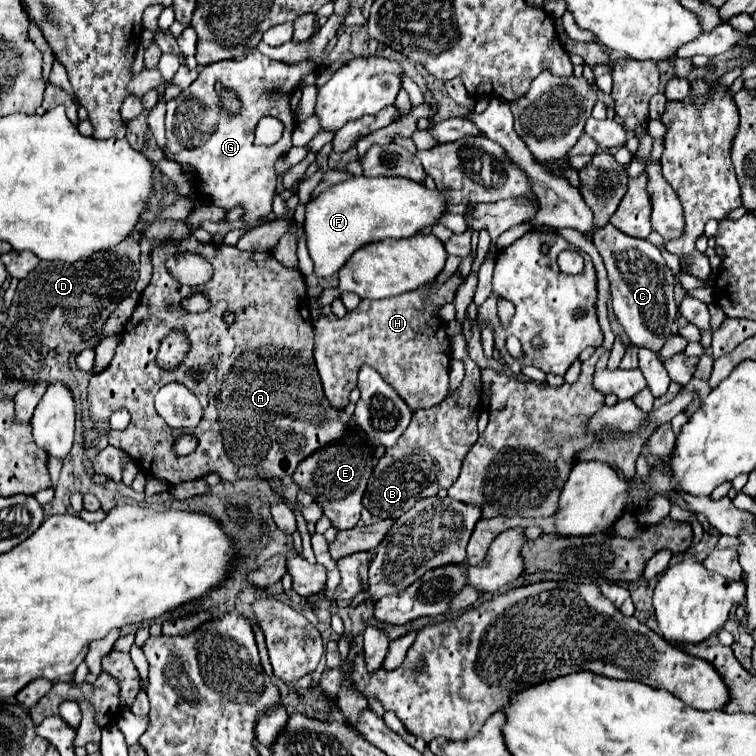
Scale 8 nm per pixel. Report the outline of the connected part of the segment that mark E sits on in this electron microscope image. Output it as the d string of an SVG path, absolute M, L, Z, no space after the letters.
M351 430L345 438L335 440L319 450L315 450L311 456L307 456L295 470L293 480L297 486L305 492L309 492L315 502L323 508L325 516L331 518L333 526L339 530L353 528L359 522L361 514L361 498L365 494L365 486L369 476L373 474L375 454L373 448L363 440L359 430Z

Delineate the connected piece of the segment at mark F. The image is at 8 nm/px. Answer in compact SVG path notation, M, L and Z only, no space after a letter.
M353 176L327 188L323 194L309 200L305 210L303 230L307 234L309 254L315 262L315 270L307 284L317 286L321 278L337 274L355 254L355 250L371 242L415 236L423 228L437 224L447 214L447 208L449 200L445 196L445 190L431 190L423 182L401 176Z

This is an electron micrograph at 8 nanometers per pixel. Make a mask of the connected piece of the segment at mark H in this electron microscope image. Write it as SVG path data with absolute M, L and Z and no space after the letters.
M453 274L439 288L425 284L403 296L363 300L355 310L347 312L345 318L325 316L315 320L315 364L331 406L337 410L347 406L351 391L357 386L357 372L363 364L373 366L413 412L419 408L433 408L445 400L451 344L445 334L445 322L435 316L435 308L451 302L461 282L463 278Z

